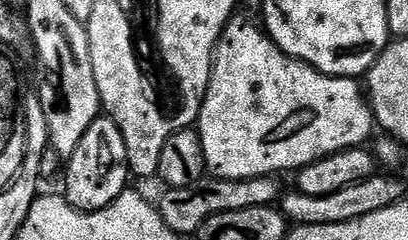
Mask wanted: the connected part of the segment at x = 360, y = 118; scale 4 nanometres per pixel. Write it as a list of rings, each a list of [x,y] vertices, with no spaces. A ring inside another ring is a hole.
[[[233,17],[223,29],[221,39],[217,43],[213,55],[213,71],[210,73],[210,87],[207,89],[206,99],[203,101],[201,115],[195,124],[195,130],[203,141],[206,168],[218,179],[250,179],[260,175],[276,176],[281,173],[277,171],[293,173],[308,163],[326,159],[328,155],[334,155],[340,151],[346,151],[348,147],[362,146],[366,142],[364,139],[372,131],[375,131],[373,110],[369,108],[369,101],[362,84],[357,79],[336,79],[334,75],[324,75],[322,71],[316,71],[315,68],[309,67],[306,63],[301,63],[290,55],[284,55],[258,24],[257,27],[249,19]]]

